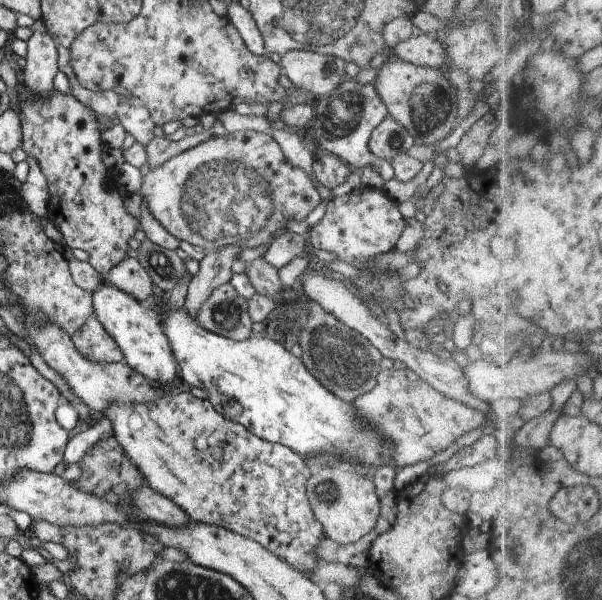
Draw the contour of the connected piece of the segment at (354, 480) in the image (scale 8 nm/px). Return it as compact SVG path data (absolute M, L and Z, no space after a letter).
M325 466L315 475L310 475L305 483L307 501L321 523L323 534L328 540L339 544L355 543L369 531L373 531L379 517L379 499L381 495L375 493L374 477L362 474L361 471L352 471L346 466Z

